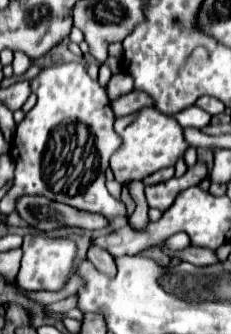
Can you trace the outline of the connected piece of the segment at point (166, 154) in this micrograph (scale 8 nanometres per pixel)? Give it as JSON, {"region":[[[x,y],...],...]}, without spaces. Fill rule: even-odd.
{"region":[[[144,108],[136,114],[116,118],[114,130],[122,138],[122,144],[120,144],[118,152],[114,152],[114,156],[110,158],[110,168],[114,172],[116,182],[120,182],[122,186],[126,186],[134,180],[144,180],[146,176],[150,176],[152,172],[156,172],[160,168],[174,166],[176,160],[188,148],[188,144],[182,136],[182,126],[174,118],[162,114],[154,108]]]}

